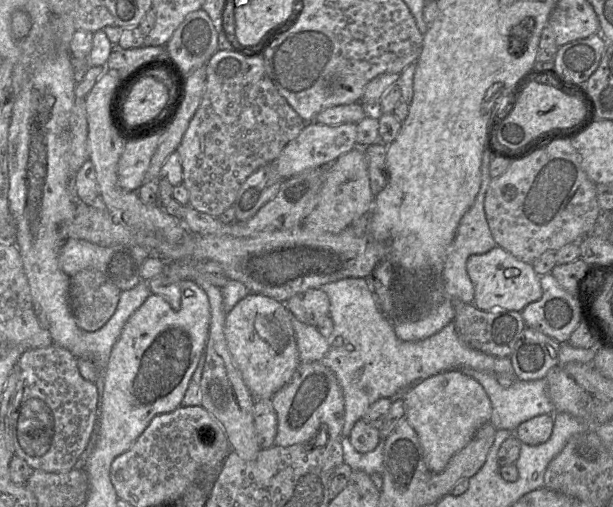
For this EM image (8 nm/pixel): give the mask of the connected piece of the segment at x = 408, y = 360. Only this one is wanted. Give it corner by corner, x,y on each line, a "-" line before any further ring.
345,278
320,287
329,298
329,316
333,321
330,336
323,336
318,329
307,322
299,321
291,314
297,349
301,362
319,362
331,369
342,389
344,397
344,425
342,437
349,439
354,424
363,419
371,404
381,398
391,398
401,390
410,389
423,380
439,373
454,369
472,369
494,375
515,375
511,360
487,355
466,346
458,337
453,322
442,330
421,341
400,340
394,330
393,322
379,308
377,299
367,278

